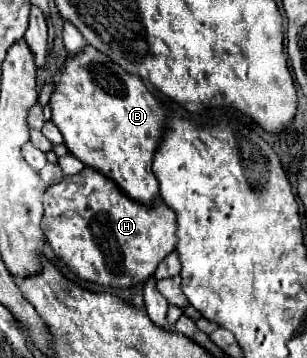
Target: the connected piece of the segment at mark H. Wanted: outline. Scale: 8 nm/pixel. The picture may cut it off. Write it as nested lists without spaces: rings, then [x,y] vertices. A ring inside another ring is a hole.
[[[92,167],[64,177],[44,193],[44,235],[56,257],[90,283],[130,289],[150,279],[158,263],[176,249],[176,213],[158,201],[154,207],[134,203],[112,179]]]

